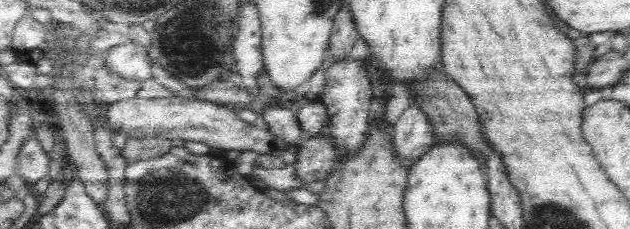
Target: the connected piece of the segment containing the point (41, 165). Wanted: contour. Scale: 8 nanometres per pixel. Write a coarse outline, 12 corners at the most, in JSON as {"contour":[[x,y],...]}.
{"contour":[[36,137],[22,147],[18,175],[30,186],[49,175],[49,158]]}

